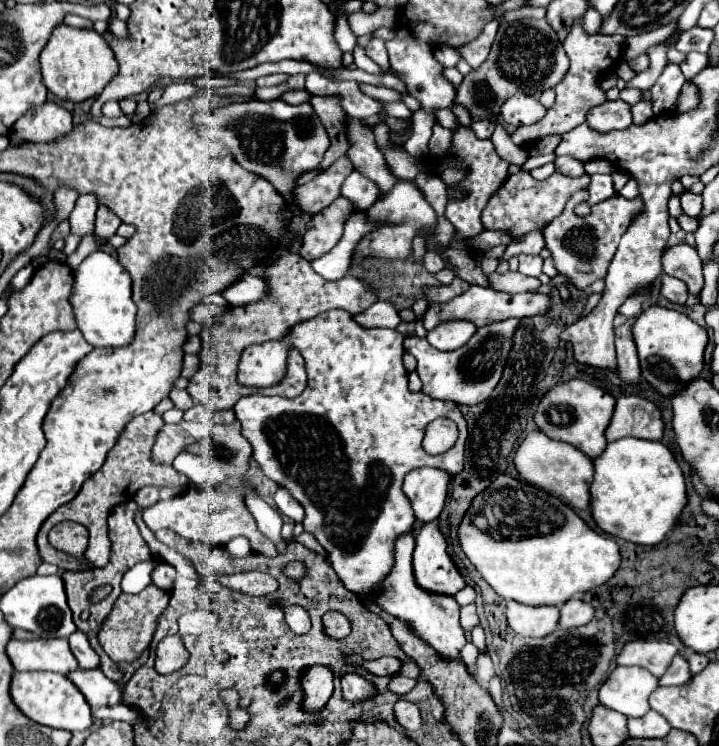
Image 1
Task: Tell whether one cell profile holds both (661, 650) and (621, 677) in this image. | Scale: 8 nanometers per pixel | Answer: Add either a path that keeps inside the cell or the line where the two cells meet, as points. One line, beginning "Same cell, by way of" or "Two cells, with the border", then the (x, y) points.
Two cells, with the border (615, 665), (643, 667), (643, 669), (647, 669), (647, 671), (650, 671), (655, 677), (657, 677), (657, 679), (659, 679)

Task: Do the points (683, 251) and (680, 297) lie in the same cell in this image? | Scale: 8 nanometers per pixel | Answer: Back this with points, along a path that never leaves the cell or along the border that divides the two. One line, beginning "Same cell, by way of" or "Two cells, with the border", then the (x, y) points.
Two cells, with the border (664, 274), (667, 274), (668, 276), (678, 277), (681, 281), (684, 281), (687, 284), (688, 292), (690, 294)

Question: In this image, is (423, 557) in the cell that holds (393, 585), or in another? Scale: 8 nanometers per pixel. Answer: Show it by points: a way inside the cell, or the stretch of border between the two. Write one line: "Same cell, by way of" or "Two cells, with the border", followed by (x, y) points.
Two cells, with the border (422, 524), (422, 527), (416, 534), (416, 547), (412, 558), (412, 568), (416, 584), (423, 588), (424, 592), (455, 596)

